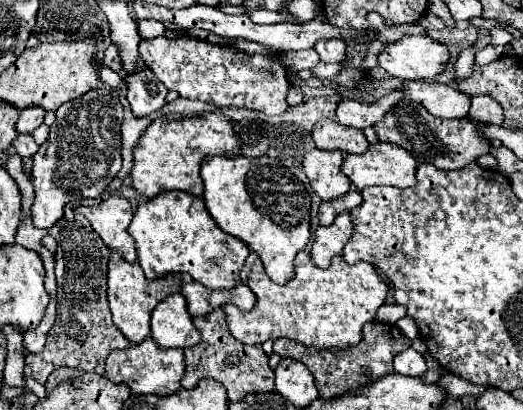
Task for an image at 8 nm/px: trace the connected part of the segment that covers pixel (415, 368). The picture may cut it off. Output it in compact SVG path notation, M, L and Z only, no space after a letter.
M407 348L395 356L395 372L405 374L405 376L421 376L427 372L425 358L413 348Z

